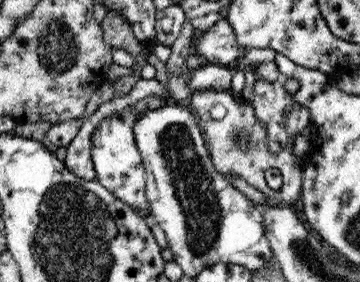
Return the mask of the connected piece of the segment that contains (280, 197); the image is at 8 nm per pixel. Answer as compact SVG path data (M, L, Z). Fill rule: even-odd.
M206 90L196 91L189 99L193 107L199 112L201 116L201 128L206 131L209 138L209 155L212 158L214 166L222 175L226 176L227 180L231 179L232 175L244 178L244 180L256 188L264 196L270 198L270 201L280 202L282 204L290 205L291 202L298 199L302 193L302 177L304 164L308 162L304 160L302 166L297 162L291 153L291 142L296 135L299 135L300 130L309 123L311 115L308 113L306 107L296 104L286 120L286 131L290 133L290 142L288 148L280 154L270 154L267 151L265 141L265 130L263 124L260 124L253 113L250 100L240 100L238 94L231 90ZM216 104L222 104L226 108L226 114L223 118L212 118L212 108ZM276 166L281 171L283 177L283 186L279 190L272 190L268 187L266 179L264 179L264 172L268 168Z

